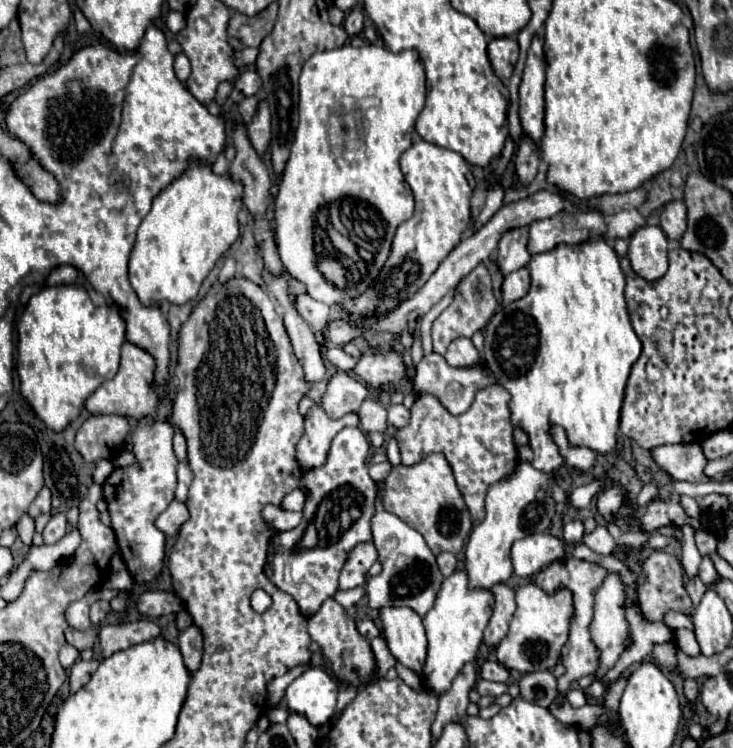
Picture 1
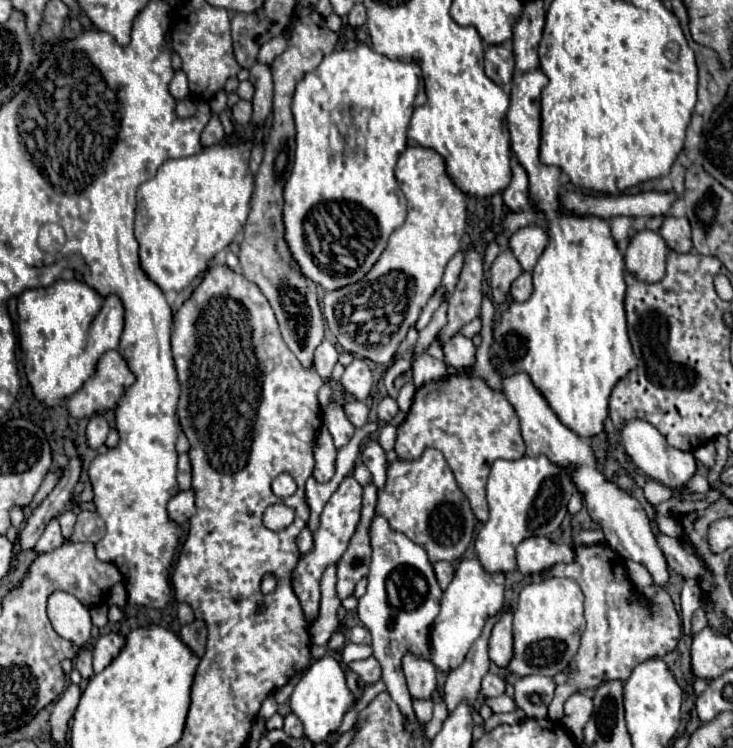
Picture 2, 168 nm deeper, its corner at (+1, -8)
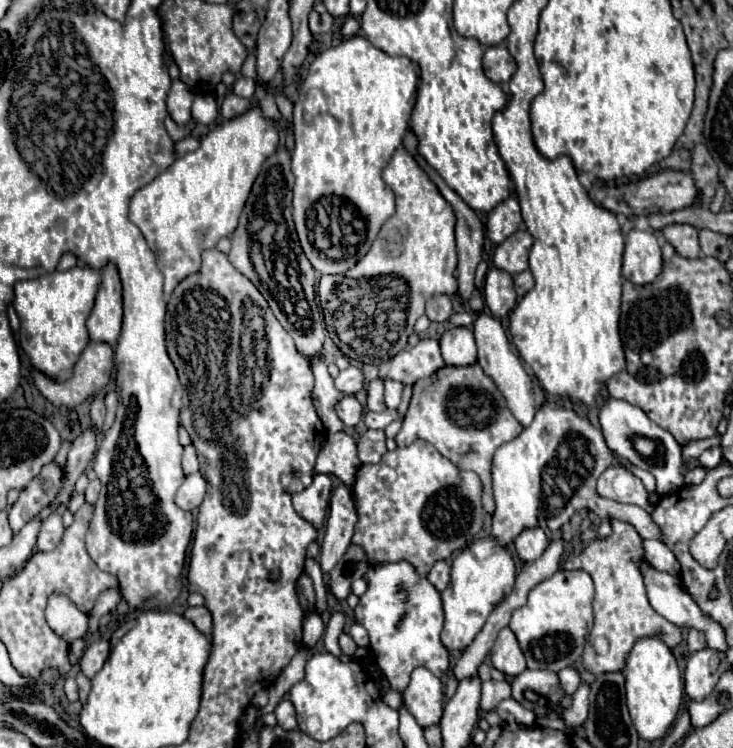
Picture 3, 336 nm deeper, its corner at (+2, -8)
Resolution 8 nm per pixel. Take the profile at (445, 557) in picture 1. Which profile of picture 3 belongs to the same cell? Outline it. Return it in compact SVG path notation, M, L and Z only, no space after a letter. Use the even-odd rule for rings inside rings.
M437 562L437 564L431 568L431 572L427 574L427 580L429 580L439 592L443 592L443 590L447 588L447 584L449 584L449 566L447 566L447 562Z

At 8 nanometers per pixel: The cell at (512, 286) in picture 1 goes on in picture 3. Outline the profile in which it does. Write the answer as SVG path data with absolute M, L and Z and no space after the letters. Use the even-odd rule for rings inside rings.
M525 270L525 272L521 272L521 274L515 276L515 290L517 290L519 298L525 296L533 286L535 286L535 280L533 280L533 276L531 276L529 270Z

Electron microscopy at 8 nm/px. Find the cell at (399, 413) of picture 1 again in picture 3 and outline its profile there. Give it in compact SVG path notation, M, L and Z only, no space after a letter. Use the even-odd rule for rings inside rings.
M375 378L367 384L367 408L373 412L383 412L383 378Z

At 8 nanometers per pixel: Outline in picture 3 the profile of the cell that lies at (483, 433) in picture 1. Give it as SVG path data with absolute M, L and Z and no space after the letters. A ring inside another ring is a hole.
M479 364L471 366L443 366L433 376L413 384L409 410L403 426L395 436L397 446L409 446L417 438L431 442L445 458L461 470L473 470L483 482L483 508L493 514L495 502L491 492L491 460L495 450L519 436L523 426L513 418L503 394L497 390Z

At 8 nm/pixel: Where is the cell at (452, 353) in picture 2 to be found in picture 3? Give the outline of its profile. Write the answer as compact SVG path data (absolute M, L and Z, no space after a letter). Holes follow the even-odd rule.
M451 328L443 332L439 344L447 366L469 366L477 362L477 346L469 328Z

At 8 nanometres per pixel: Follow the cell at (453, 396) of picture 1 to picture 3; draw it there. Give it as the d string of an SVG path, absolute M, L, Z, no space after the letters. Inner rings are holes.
M427 338L411 350L403 350L397 356L393 356L387 378L397 380L401 384L415 384L419 378L431 376L441 366L445 366L445 362L439 352L439 342Z

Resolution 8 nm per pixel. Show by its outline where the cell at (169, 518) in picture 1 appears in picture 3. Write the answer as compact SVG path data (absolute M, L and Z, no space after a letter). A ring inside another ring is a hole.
M201 472L189 474L189 476L185 478L185 482L181 484L175 502L177 502L179 508L191 512L191 510L199 508L199 504L203 502L205 490L207 490L207 482L205 482L205 478L201 476Z

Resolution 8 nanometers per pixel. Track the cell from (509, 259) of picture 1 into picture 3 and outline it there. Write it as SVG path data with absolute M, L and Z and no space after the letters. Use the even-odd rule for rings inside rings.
M491 268L485 278L485 304L495 318L505 318L517 304L517 294L513 288L513 276Z

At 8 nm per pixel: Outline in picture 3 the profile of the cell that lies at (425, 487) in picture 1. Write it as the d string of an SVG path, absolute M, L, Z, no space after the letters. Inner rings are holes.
M425 440L385 452L379 464L361 464L351 494L359 518L351 544L361 546L373 566L407 560L417 574L427 576L435 562L469 546L483 528L481 478L457 468Z

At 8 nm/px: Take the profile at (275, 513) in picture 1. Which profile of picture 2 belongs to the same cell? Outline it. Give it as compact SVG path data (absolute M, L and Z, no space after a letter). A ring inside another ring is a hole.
M304 526L302 528L302 532L298 534L298 538L296 538L296 544L298 544L298 548L300 548L300 552L304 554L304 552L308 552L310 548L312 548L312 532L310 532L310 528L308 526Z

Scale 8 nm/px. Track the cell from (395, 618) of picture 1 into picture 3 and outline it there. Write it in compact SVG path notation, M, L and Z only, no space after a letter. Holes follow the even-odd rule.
M417 668L403 692L405 708L421 728L437 726L443 714L443 684L427 668Z

